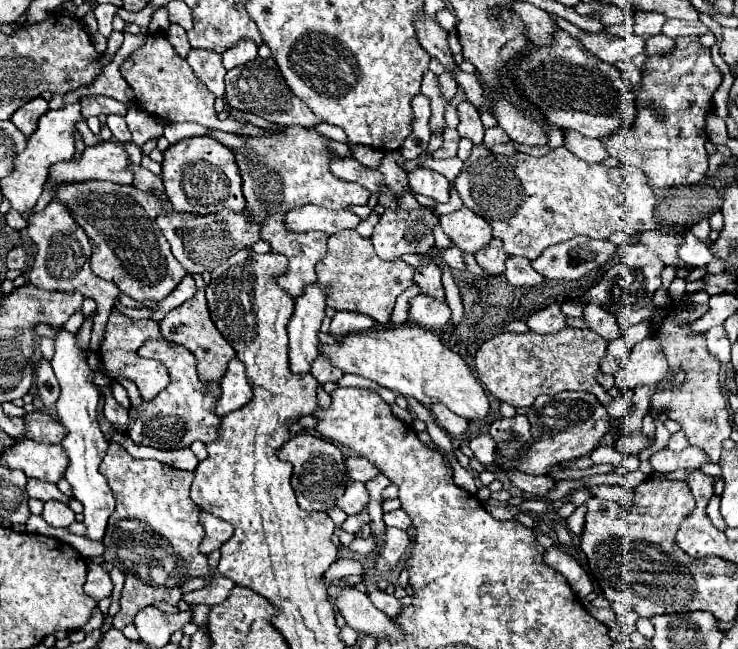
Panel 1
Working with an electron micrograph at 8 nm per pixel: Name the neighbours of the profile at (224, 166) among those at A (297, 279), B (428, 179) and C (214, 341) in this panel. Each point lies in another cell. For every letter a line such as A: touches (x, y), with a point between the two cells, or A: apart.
A: touches (241, 180)
B: apart
C: apart

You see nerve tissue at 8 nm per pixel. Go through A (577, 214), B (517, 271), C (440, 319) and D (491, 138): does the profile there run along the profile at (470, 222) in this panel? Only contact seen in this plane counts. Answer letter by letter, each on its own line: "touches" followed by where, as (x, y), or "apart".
A: touches (482, 216)
B: apart
C: apart
D: apart

